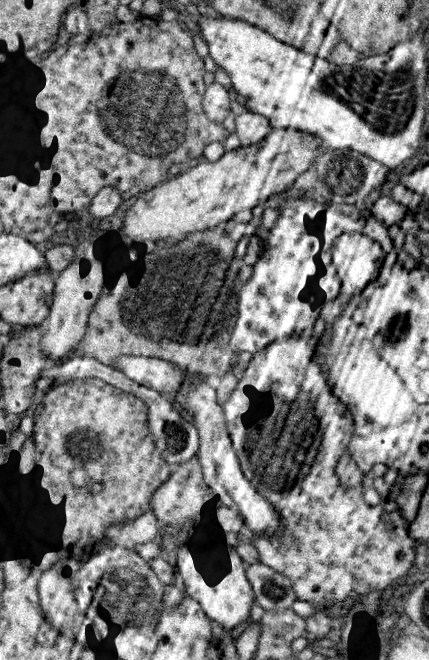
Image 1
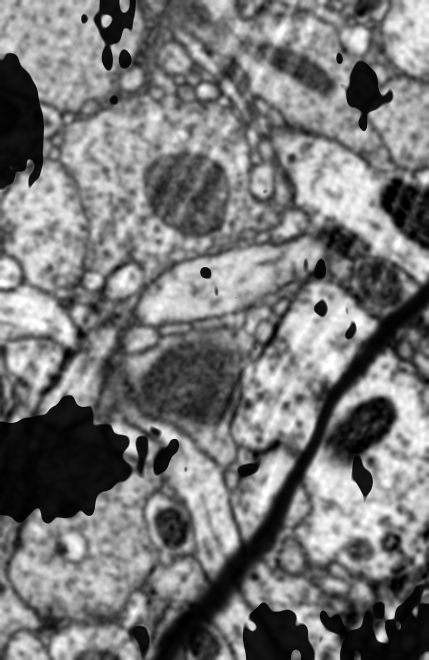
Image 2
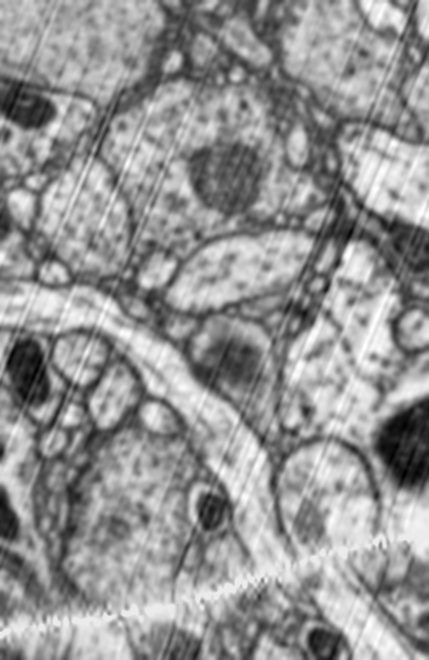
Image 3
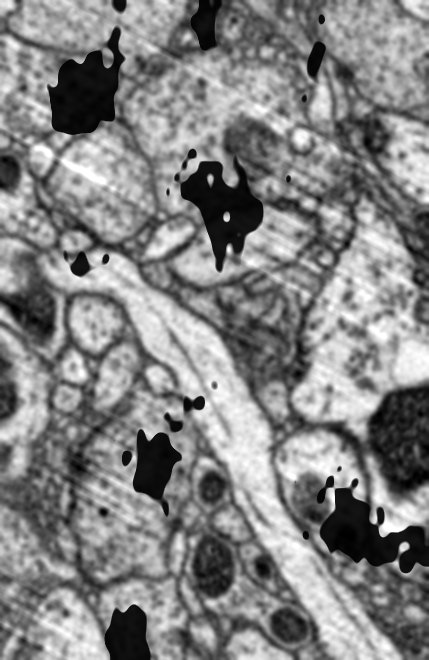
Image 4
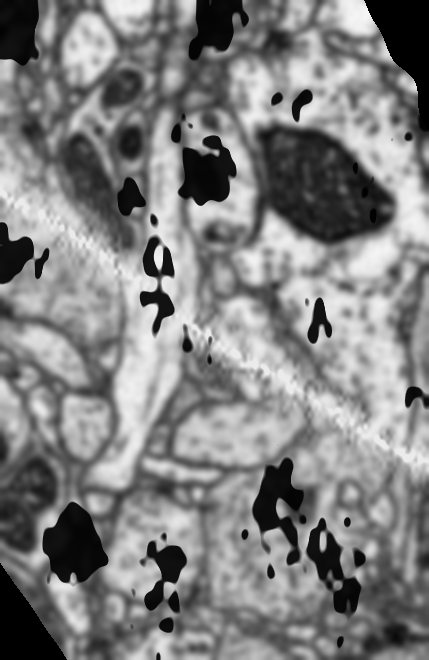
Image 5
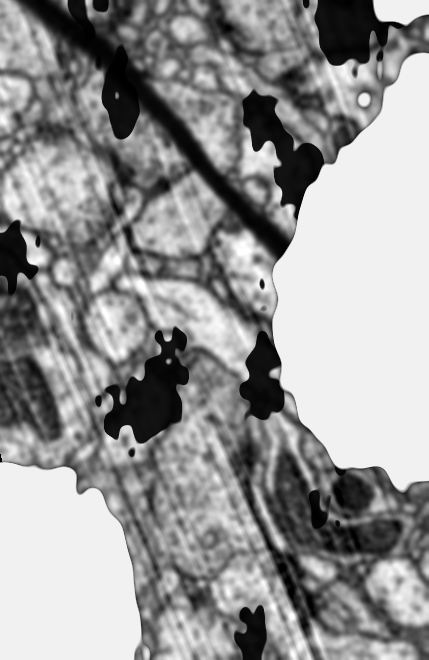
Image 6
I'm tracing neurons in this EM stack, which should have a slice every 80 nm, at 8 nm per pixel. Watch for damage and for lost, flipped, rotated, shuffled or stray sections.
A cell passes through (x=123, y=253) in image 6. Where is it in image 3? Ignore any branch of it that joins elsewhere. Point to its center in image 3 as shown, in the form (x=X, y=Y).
(x=156, y=270)

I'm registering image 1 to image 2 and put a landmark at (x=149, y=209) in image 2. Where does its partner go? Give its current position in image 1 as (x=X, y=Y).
(x=112, y=138)

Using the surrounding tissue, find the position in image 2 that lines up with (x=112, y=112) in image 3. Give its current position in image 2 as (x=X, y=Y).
(x=75, y=122)

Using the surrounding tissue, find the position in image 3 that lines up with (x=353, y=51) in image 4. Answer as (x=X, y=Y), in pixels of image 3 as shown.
(x=323, y=73)

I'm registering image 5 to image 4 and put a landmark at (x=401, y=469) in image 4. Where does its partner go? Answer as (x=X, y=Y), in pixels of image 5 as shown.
(x=303, y=167)

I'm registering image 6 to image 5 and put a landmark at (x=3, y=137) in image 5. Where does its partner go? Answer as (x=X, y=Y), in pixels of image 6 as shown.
(x=272, y=595)

